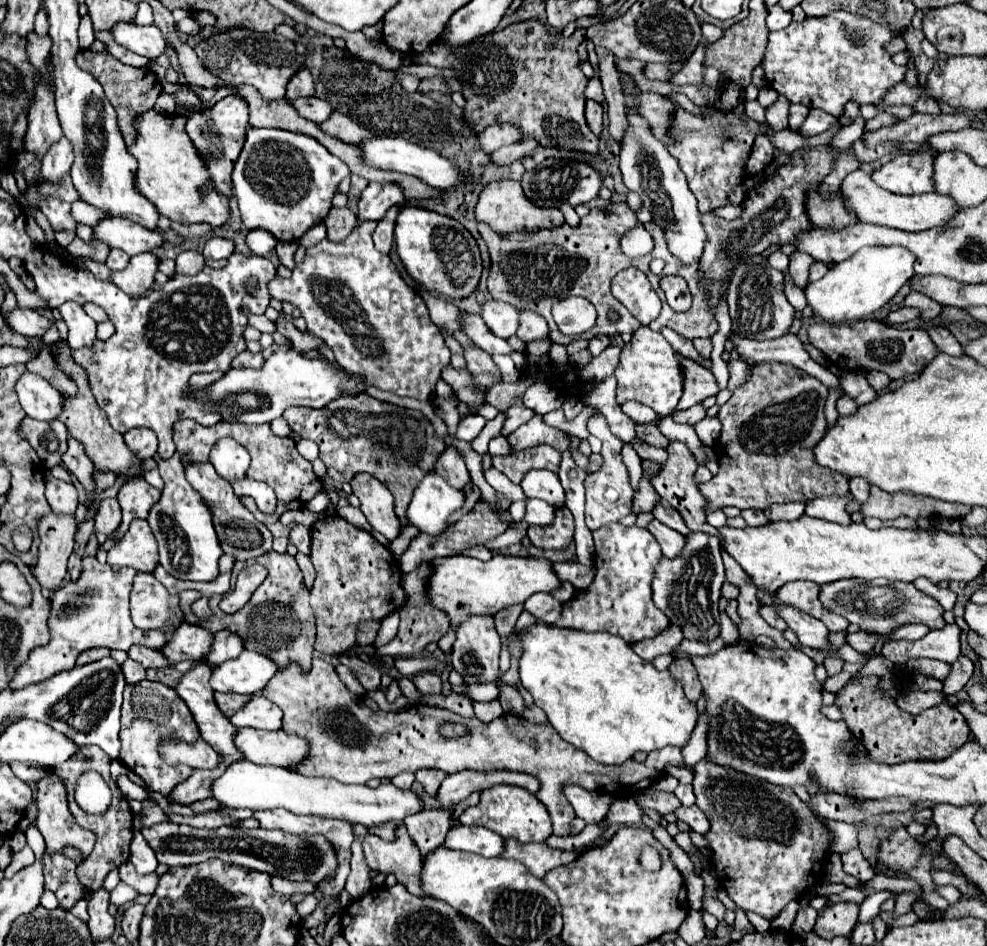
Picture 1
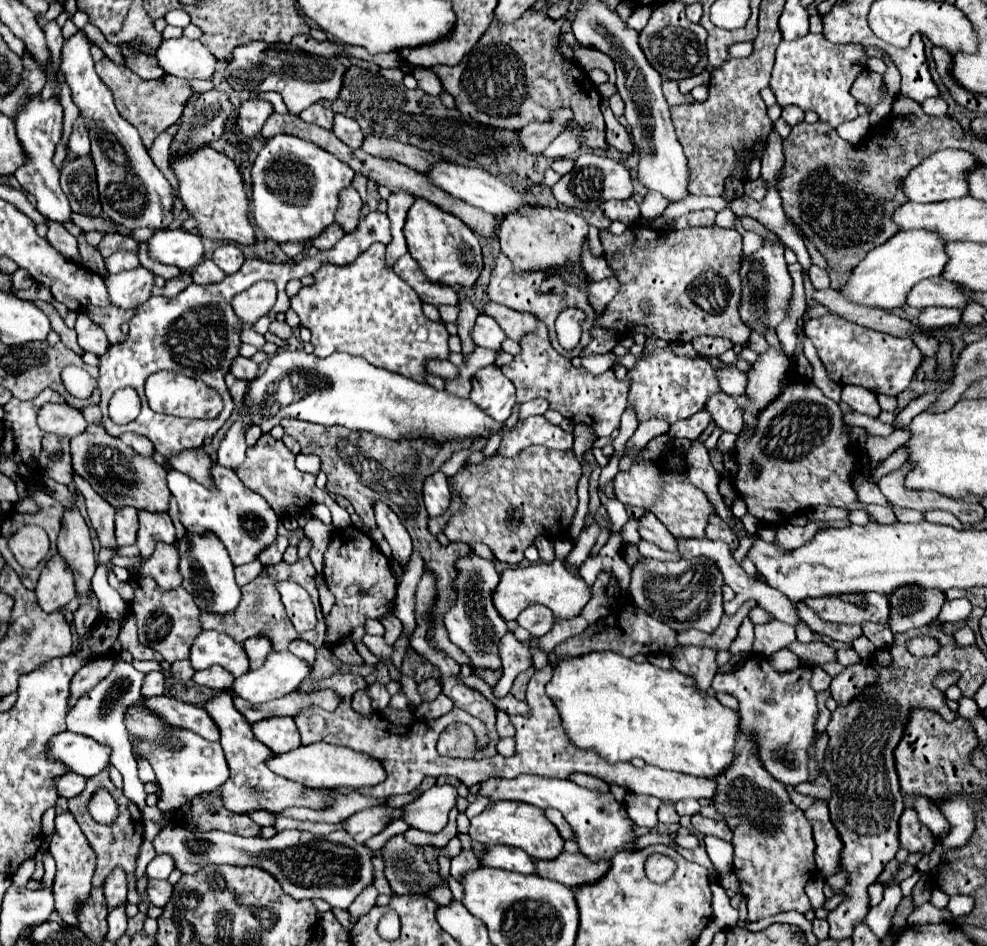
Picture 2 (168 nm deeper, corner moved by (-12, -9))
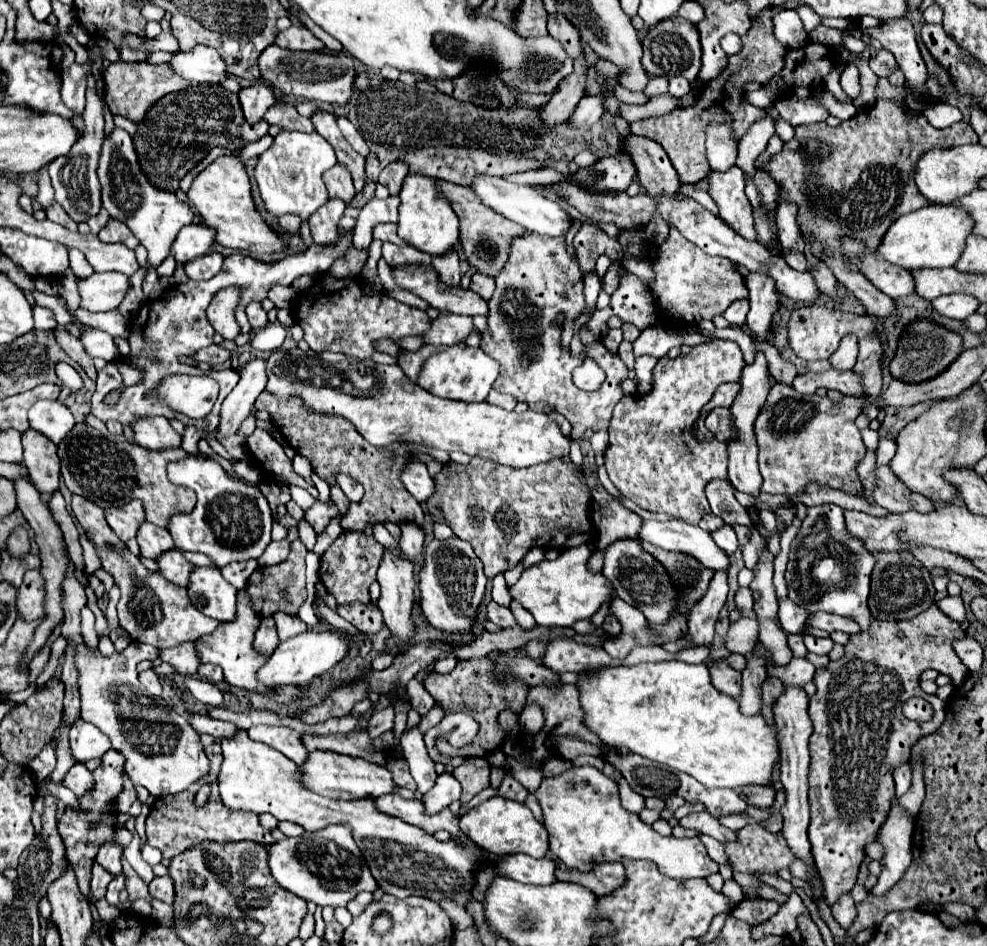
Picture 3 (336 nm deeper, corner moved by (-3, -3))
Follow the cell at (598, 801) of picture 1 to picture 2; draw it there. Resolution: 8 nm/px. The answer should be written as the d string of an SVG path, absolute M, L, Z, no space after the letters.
M518 776L512 780L490 780L480 784L478 796L488 796L492 802L494 800L518 800L518 802L528 802L538 808L556 808L562 812L566 822L572 826L574 840L580 848L580 852L590 860L590 862L600 862L610 858L616 852L622 850L634 850L636 844L636 834L634 834L634 822L628 818L626 808L608 792L608 794L598 794L588 788L576 786L570 780L556 780L556 778L542 778L542 776Z

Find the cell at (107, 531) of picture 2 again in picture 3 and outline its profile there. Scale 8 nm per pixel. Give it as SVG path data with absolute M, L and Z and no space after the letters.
M73 494L71 506L73 506L73 514L79 520L79 524L83 526L87 538L95 544L95 550L103 564L103 570L107 570L115 578L115 584L121 588L121 600L117 604L119 624L131 634L131 638L135 642L151 644L151 646L163 650L163 648L173 648L183 642L193 642L195 638L209 634L217 628L217 624L219 624L217 620L203 616L187 600L185 588L167 582L161 574L147 570L139 562L137 556L133 556L131 552L127 554L125 542L121 542L119 536L115 536L115 532L111 532L107 520L105 520L103 508L99 508L97 504L93 504L87 498L77 496L77 494Z

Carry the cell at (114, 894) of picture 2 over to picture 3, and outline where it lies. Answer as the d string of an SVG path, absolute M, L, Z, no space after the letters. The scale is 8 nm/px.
M103 844L103 848L99 848L95 862L101 864L111 876L119 876L121 874L121 854L123 854L123 846L121 844Z

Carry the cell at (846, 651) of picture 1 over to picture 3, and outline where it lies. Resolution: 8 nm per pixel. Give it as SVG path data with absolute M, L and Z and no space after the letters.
M805 636L805 646L809 652L813 654L829 654L833 648L833 640L831 638L815 638L815 636Z

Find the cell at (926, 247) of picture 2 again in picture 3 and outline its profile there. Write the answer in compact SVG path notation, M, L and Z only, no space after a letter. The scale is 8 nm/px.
M929 204L907 216L899 216L885 232L881 244L875 248L875 258L895 264L903 270L925 270L925 268L947 268L963 252L965 238L971 234L971 218L967 212L949 204Z

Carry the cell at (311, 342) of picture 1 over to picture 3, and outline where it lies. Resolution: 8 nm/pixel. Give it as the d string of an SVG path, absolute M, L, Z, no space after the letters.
M251 302L251 304L247 306L247 318L249 318L253 330L261 330L261 328L265 328L265 326L269 324L267 312L263 310L263 306L261 306L259 302Z

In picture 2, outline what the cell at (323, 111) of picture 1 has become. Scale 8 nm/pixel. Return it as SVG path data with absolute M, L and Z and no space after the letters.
M336 114L336 118L334 118L334 134L352 148L360 148L364 142L364 134L362 134L360 126L356 124L356 120L342 116L342 114Z

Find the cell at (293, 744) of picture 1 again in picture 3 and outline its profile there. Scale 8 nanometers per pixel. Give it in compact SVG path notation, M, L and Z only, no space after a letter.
M313 750L305 758L303 764L299 764L299 782L325 796L325 798L343 798L343 800L353 800L353 798L377 798L383 794L391 794L395 788L395 782L391 780L391 774L387 768L367 762L357 756L347 756L339 754L333 750Z

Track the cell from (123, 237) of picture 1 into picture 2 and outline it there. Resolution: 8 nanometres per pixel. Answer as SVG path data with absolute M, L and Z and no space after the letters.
M160 230L148 240L148 244L152 258L178 266L184 272L196 268L204 256L202 238L186 230Z

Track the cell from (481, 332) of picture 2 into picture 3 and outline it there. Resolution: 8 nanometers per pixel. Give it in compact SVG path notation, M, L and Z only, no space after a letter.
M457 314L439 316L433 320L431 332L425 336L425 342L435 344L435 346L439 346L439 344L453 346L453 344L465 342L471 332L473 332L471 316L457 316Z

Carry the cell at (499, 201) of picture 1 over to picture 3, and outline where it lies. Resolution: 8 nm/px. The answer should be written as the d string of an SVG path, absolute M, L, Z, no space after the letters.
M525 230L523 236L515 236L511 240L511 252L509 258L503 266L503 270L499 272L499 276L495 278L497 288L493 298L489 300L489 330L481 336L481 350L487 352L491 358L495 358L501 364L501 372L499 378L495 380L493 388L503 392L503 394L511 394L515 396L519 402L527 402L531 406L531 410L537 412L559 412L563 414L573 430L571 430L571 438L581 438L585 430L607 430L609 422L611 422L611 414L613 408L617 406L617 402L623 398L619 382L627 378L627 366L621 362L619 356L613 356L607 352L607 348L603 346L603 342L595 342L593 346L587 346L587 354L597 362L597 366L605 372L605 382L601 384L601 388L597 388L595 392L585 392L581 388L577 388L573 384L573 370L577 366L583 364L583 358L573 358L571 354L561 352L561 328L555 326L555 318L559 312L565 312L567 318L577 318L581 314L581 310L585 308L585 294L583 294L583 270L579 266L577 256L569 254L567 250L567 242L565 236L543 236L537 232L529 232Z

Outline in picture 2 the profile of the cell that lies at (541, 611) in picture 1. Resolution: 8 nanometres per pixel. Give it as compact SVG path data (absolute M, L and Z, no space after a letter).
M530 606L518 614L516 622L518 622L518 626L526 628L532 638L538 638L538 636L544 636L546 632L550 632L550 628L554 624L554 616L546 606Z

